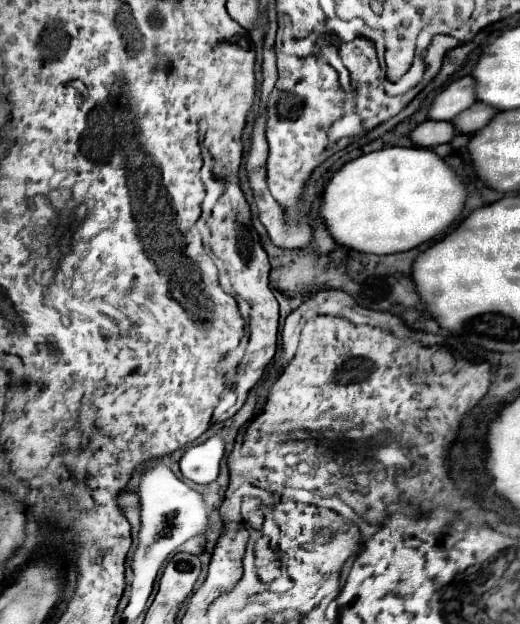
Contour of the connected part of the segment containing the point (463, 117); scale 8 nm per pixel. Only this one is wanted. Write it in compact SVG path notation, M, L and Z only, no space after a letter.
M474 103L472 107L468 107L466 111L462 111L460 115L456 115L452 119L452 125L456 127L458 133L474 133L480 131L498 111L494 107L488 107L484 103Z

